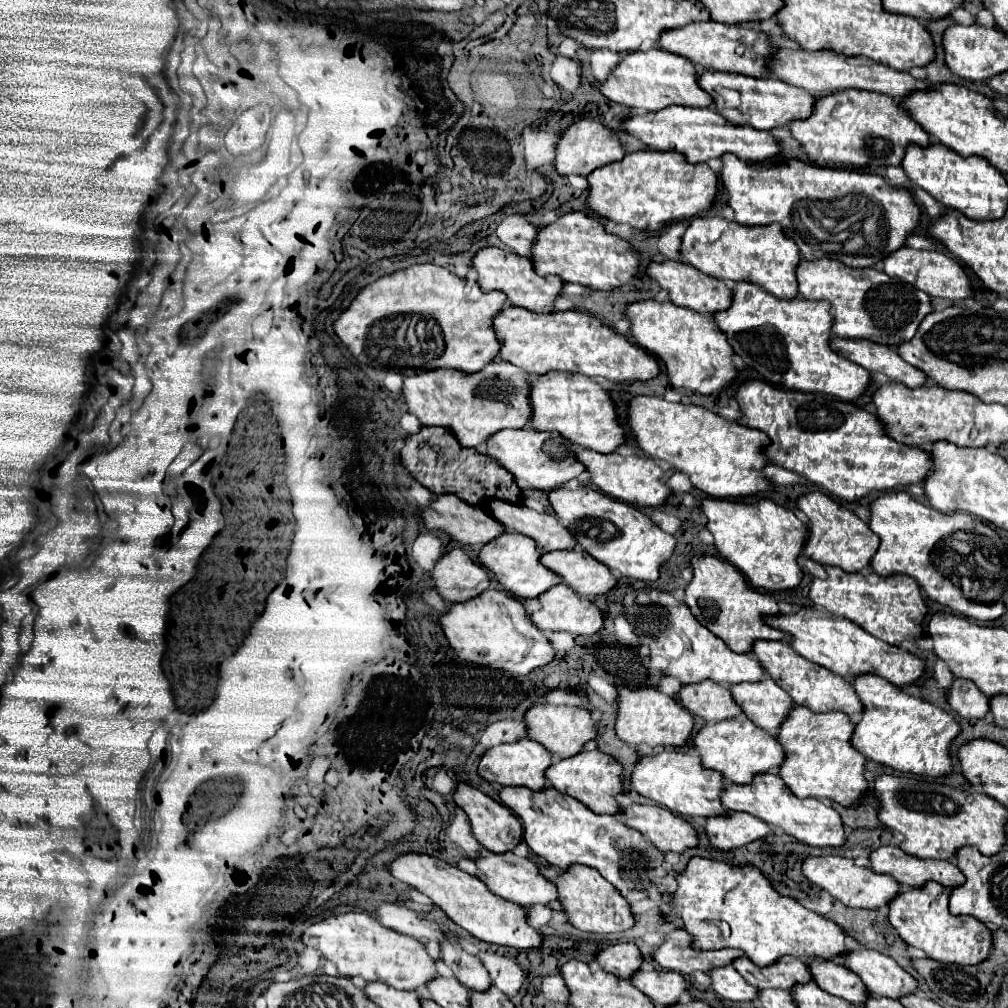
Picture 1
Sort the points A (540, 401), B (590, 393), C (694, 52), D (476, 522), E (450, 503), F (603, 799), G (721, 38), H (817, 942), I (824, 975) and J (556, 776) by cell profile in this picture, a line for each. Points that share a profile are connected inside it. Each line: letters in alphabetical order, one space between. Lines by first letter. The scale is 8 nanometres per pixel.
A B
C G
D E
F J
H
I

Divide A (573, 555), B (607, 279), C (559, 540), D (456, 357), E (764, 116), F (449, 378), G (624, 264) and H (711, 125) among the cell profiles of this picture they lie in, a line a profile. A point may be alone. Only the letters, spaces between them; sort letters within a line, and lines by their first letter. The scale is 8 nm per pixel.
A
B G
C
D
E
F
H

